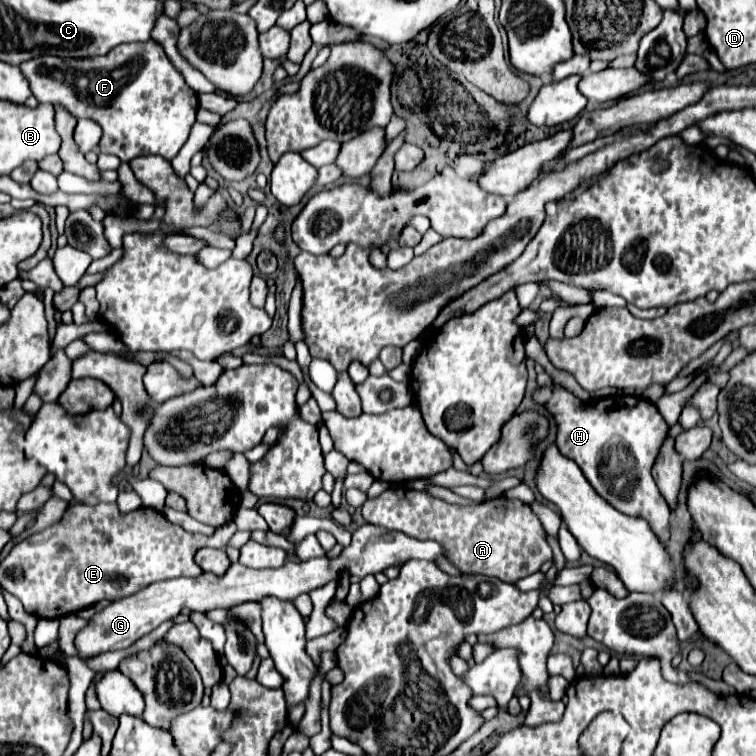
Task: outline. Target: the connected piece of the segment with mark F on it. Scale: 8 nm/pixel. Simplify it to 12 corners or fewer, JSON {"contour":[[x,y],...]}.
{"contour":[[158,42],[20,66],[100,152],[172,160],[198,96]]}

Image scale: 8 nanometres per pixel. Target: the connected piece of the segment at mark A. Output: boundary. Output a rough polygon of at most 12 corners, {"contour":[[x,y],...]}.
{"contour":[[394,488],[370,524],[440,542],[462,574],[514,584],[552,560],[528,504],[460,508]]}

